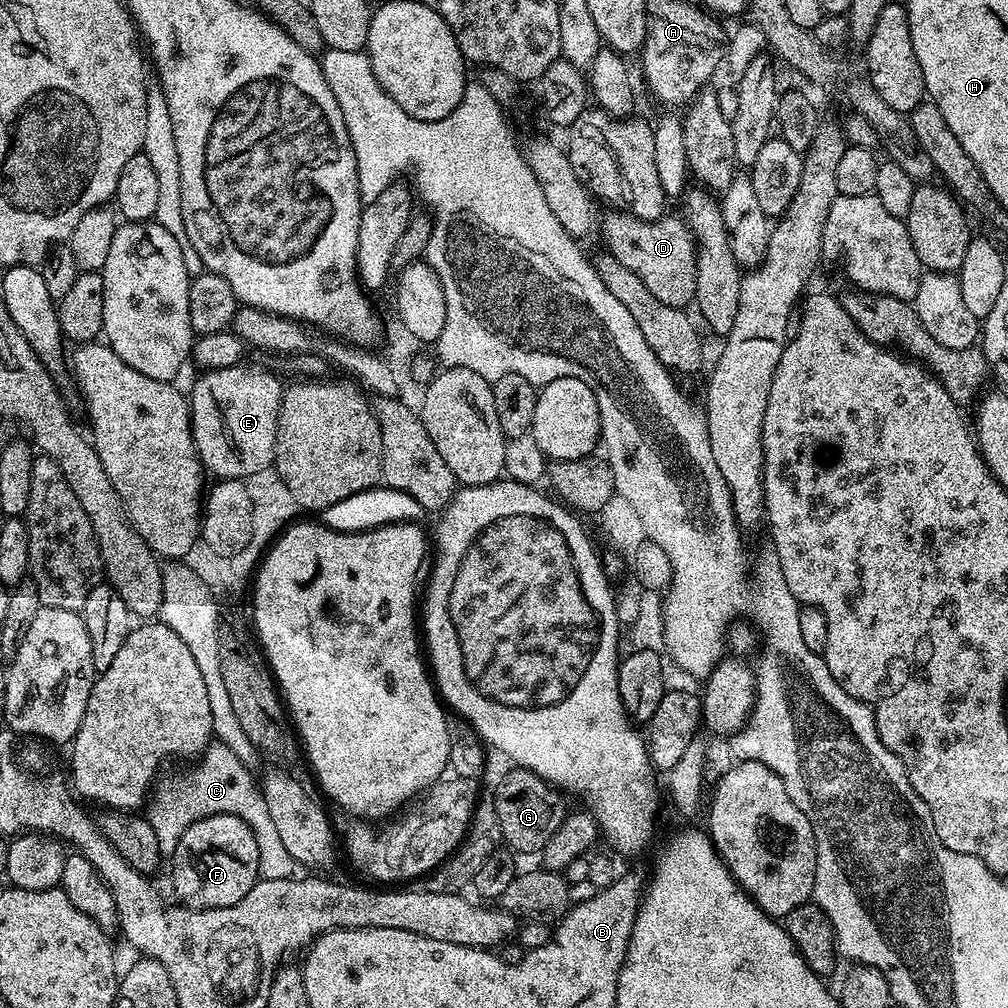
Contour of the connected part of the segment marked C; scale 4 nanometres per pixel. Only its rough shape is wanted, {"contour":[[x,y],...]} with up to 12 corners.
{"contour":[[209,743],[200,765],[157,787],[146,819],[161,853],[194,822],[234,814],[258,842],[260,879],[290,858],[253,769]]}

